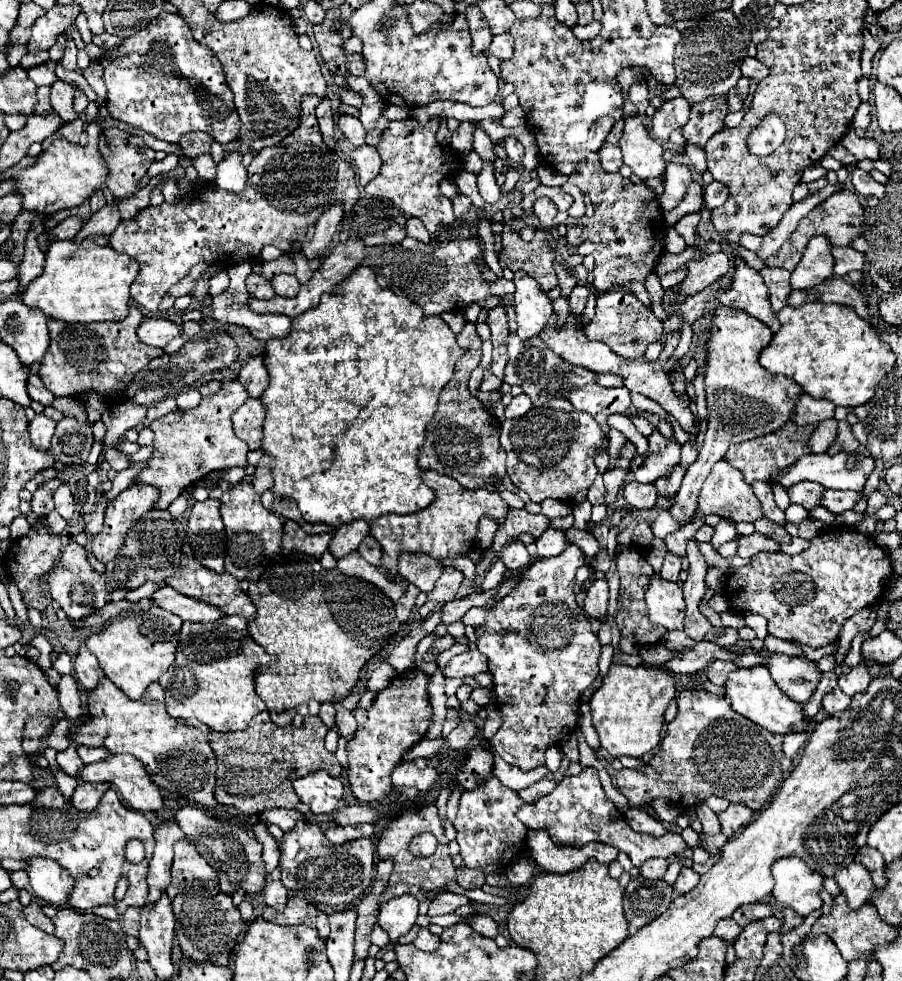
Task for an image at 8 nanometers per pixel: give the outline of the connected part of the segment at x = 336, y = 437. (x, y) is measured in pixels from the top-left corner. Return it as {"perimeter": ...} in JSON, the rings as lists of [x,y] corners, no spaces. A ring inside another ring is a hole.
{"perimeter":[[[361,265],[359,269],[355,269],[355,273],[351,273],[351,277],[347,277],[347,281],[335,289],[335,293],[327,293],[321,297],[319,307],[293,319],[293,329],[287,337],[269,341],[265,347],[263,355],[265,355],[265,365],[269,369],[271,379],[269,379],[267,391],[261,395],[263,405],[267,407],[261,449],[275,457],[273,495],[277,499],[287,497],[287,499],[295,501],[307,523],[327,523],[333,527],[341,527],[341,525],[353,523],[353,521],[373,523],[381,515],[387,515],[387,513],[409,515],[409,513],[417,513],[417,511],[429,507],[431,501],[435,499],[435,493],[433,493],[433,489],[423,485],[421,467],[417,463],[419,451],[425,441],[427,423],[435,417],[441,389],[451,379],[453,367],[461,359],[463,353],[465,351],[457,345],[453,331],[441,317],[425,317],[423,311],[419,309],[419,305],[415,305],[413,301],[407,301],[407,297],[399,297],[399,295],[391,293],[389,289],[379,287],[375,281],[375,275],[371,273],[371,269],[367,269],[367,265]]]}

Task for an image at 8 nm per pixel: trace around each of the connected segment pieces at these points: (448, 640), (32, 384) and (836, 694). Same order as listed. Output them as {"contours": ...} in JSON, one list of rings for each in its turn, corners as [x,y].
{"contours":[[[[441,635],[441,637],[437,637],[435,641],[433,641],[433,645],[431,645],[431,655],[439,655],[439,653],[443,653],[445,649],[449,649],[449,647],[453,647],[457,641],[455,641],[455,637],[451,637],[451,635]]],[[[29,375],[29,381],[27,381],[27,391],[29,391],[29,395],[31,395],[31,399],[33,401],[39,401],[41,405],[51,405],[53,403],[53,395],[43,387],[43,383],[41,383],[41,379],[37,377],[37,375]]],[[[835,687],[831,693],[827,693],[823,697],[823,709],[827,711],[827,715],[835,715],[839,711],[845,711],[849,705],[851,705],[851,699],[839,687]]]]}

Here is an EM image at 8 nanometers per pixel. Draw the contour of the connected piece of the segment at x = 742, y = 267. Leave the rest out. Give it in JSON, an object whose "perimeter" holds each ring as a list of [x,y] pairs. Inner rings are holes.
{"perimeter":[[[737,257],[735,263],[737,265],[735,265],[735,277],[731,289],[719,297],[721,305],[735,307],[749,313],[755,319],[763,321],[773,333],[777,333],[781,323],[777,319],[777,313],[771,307],[767,285],[763,283],[761,275],[755,269],[743,263],[743,259]]]}

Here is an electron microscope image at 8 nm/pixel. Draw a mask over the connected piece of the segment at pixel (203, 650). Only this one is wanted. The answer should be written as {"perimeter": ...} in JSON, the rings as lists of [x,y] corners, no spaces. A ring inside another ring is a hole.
{"perimeter":[[[227,615],[207,625],[183,623],[175,663],[163,677],[159,677],[159,683],[165,689],[167,713],[171,713],[171,717],[181,717],[181,719],[199,719],[205,725],[209,725],[213,731],[245,731],[249,721],[257,713],[267,709],[255,691],[255,669],[275,659],[277,655],[269,655],[263,647],[259,647],[251,639],[247,621],[239,615]]]}

